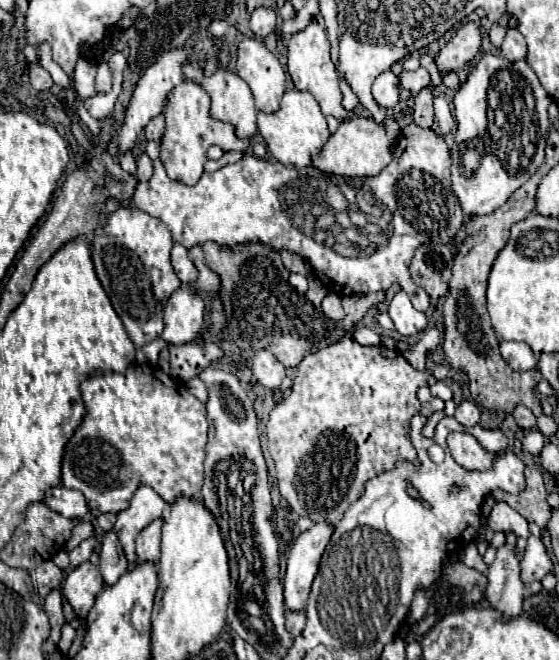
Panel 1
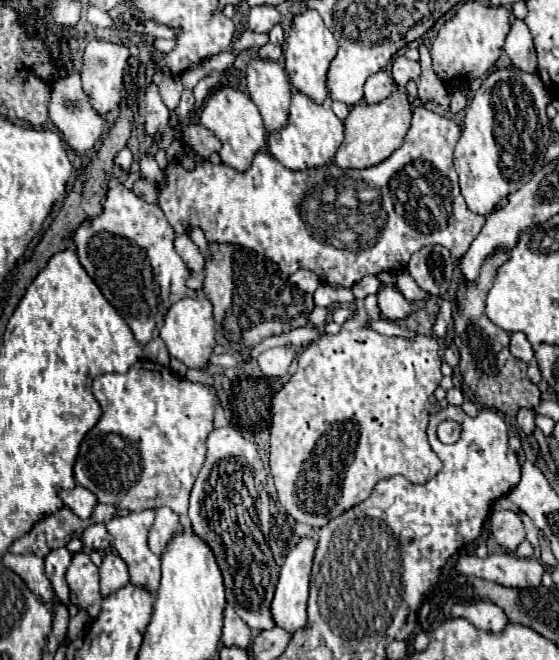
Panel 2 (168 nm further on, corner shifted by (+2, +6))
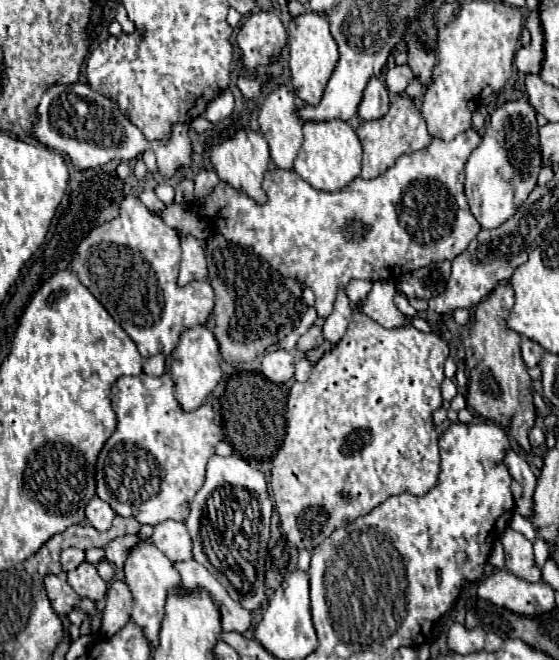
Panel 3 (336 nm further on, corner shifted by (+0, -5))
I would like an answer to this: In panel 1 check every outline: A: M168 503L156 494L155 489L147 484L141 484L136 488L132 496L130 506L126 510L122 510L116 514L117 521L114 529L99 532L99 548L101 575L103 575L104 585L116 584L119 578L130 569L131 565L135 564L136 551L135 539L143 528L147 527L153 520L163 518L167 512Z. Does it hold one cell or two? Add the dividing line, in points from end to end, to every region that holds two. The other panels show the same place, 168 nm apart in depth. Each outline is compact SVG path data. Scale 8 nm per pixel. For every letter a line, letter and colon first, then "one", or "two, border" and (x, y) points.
A: two, border (114, 528), (122, 550), (131, 564)

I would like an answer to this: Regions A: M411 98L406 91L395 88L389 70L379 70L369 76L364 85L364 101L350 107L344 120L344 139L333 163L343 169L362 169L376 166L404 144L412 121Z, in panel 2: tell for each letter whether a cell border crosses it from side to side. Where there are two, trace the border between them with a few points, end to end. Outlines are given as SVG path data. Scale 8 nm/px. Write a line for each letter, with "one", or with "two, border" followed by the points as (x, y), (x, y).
A: two, border (395, 89), (377, 103), (369, 104), (363, 102)

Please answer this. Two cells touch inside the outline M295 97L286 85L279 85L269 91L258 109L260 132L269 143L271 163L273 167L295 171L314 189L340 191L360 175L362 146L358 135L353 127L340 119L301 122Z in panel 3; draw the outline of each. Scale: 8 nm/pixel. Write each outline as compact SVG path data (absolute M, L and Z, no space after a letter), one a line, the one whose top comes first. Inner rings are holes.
M279 85L271 89L258 109L258 123L260 132L265 135L270 147L270 160L273 167L292 170L293 162L304 138L302 122L297 115L294 92L286 85Z
M340 119L303 121L302 132L304 138L295 156L292 169L299 178L307 181L314 189L340 191L360 175L362 146L355 129L347 122Z

